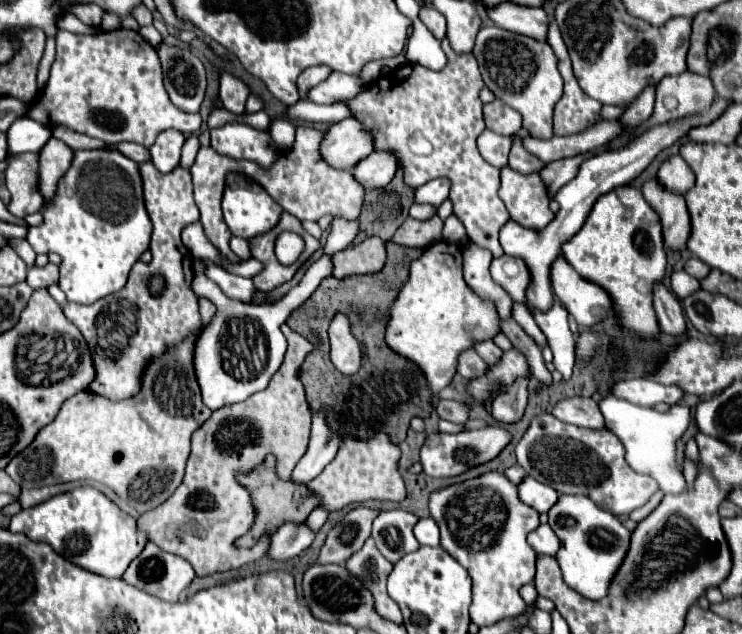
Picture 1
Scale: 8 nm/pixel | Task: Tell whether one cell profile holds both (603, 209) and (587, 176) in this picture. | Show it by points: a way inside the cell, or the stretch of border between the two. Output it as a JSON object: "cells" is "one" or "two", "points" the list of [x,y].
{"cells":"two","points":[[563,246],[584,226],[592,206],[594,206],[596,200],[600,199],[600,196],[603,196],[606,192],[611,192],[614,188],[630,185]]}

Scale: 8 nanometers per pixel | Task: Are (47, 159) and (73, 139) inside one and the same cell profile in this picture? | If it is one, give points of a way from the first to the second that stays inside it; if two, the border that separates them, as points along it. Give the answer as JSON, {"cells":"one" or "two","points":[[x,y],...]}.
{"cells":"two","points":[[52,136],[55,136],[56,138],[63,140],[66,144],[68,144],[68,146],[70,146],[70,148],[73,148],[75,151]]}

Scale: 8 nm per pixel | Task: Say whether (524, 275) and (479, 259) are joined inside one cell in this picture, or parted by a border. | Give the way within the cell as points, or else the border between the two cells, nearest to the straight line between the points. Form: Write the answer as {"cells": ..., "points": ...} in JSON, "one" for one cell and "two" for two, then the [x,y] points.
{"cells":"two","points":[[493,258],[490,266],[492,278],[500,286],[502,286],[502,288],[505,288],[505,291],[512,297],[513,301]]}

